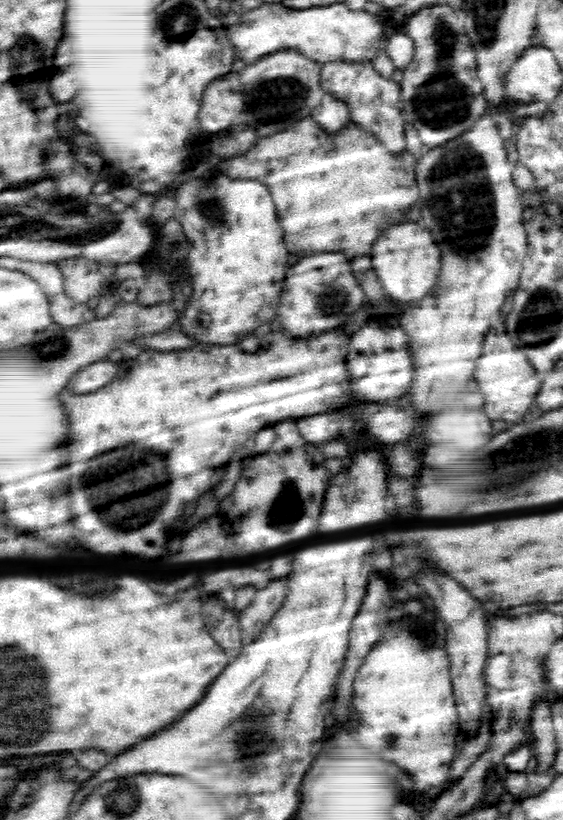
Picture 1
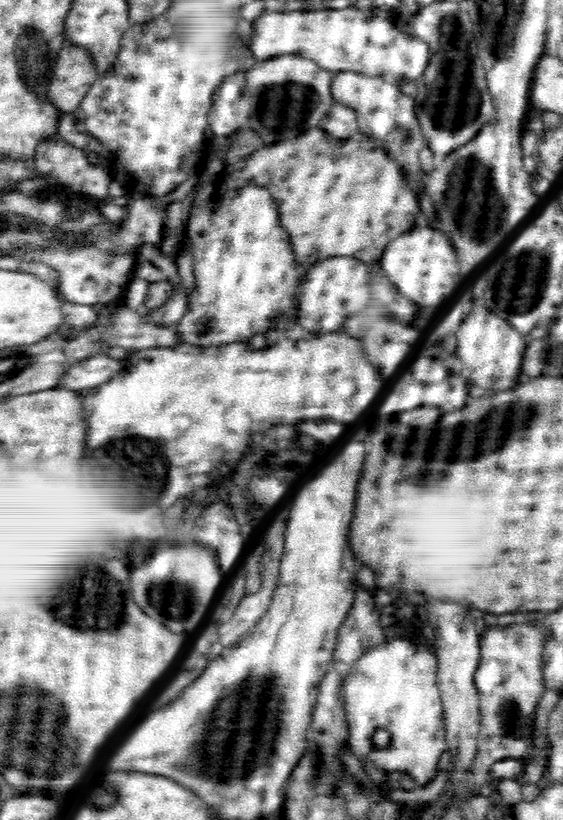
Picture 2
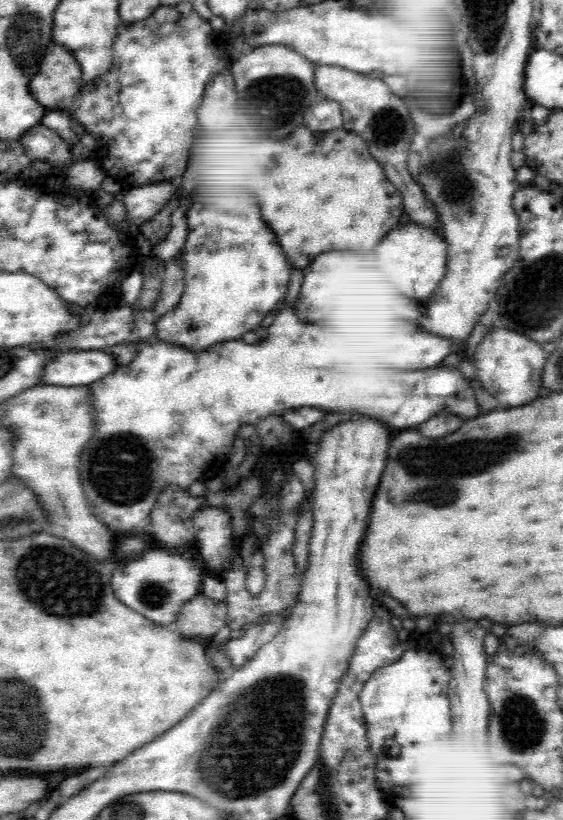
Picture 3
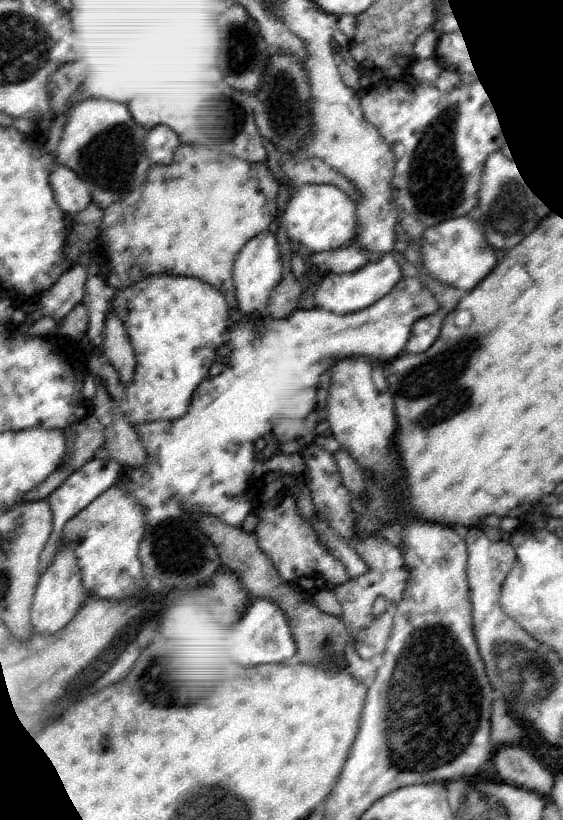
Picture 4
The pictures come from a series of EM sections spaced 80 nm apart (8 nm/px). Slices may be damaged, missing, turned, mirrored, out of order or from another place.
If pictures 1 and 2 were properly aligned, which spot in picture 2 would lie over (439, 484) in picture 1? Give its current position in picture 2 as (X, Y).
(417, 449)

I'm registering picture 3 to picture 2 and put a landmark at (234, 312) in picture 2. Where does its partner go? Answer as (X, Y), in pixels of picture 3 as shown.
(226, 306)

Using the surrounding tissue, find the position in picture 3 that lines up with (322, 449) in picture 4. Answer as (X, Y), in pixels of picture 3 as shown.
(295, 465)

